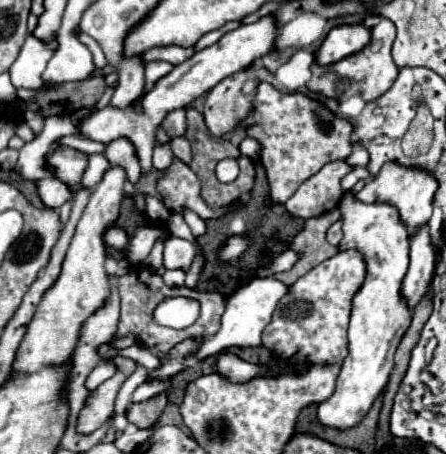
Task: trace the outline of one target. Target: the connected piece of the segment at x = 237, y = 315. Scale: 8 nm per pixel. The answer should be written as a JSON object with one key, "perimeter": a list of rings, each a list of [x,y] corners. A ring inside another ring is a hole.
{"perimeter":[[[253,278],[249,284],[241,286],[237,292],[233,292],[227,300],[227,308],[225,308],[225,314],[221,318],[221,328],[219,332],[205,340],[193,354],[191,358],[193,360],[205,360],[209,356],[217,356],[221,352],[225,352],[227,348],[245,348],[245,346],[251,346],[251,348],[259,348],[263,346],[261,344],[261,338],[259,338],[259,322],[265,322],[265,320],[271,320],[273,316],[273,310],[277,306],[277,302],[285,296],[287,292],[287,286],[275,278]]]}

